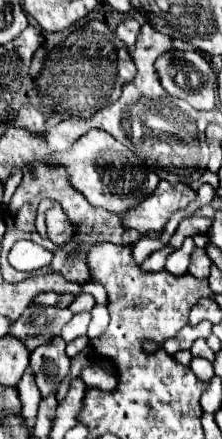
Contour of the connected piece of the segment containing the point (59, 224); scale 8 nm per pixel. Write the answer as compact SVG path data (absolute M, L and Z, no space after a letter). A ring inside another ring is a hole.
M53 202L53 206L47 210L47 236L53 244L63 246L71 240L71 236L77 232L77 226L69 222L65 210L59 202Z

